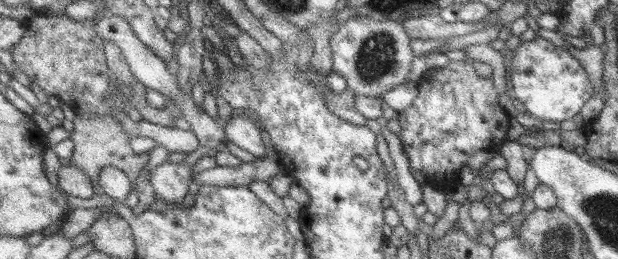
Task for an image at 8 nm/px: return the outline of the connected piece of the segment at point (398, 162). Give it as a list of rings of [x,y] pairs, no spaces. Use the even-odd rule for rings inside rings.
[[[387,125],[380,130],[388,143],[390,156],[395,165],[395,176],[397,176],[397,184],[405,193],[409,204],[417,205],[423,203],[423,191],[421,184],[417,182],[415,176],[409,170],[410,162],[404,153],[401,140],[397,134],[393,134]]]

